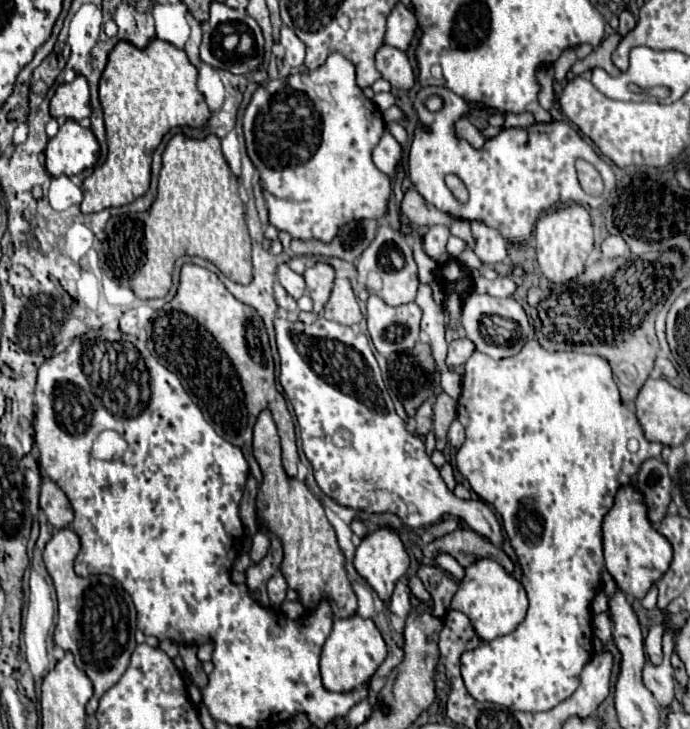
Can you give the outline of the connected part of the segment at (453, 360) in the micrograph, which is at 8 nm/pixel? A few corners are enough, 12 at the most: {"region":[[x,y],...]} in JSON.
{"region":[[466,337],[454,339],[448,347],[448,367],[460,367],[474,353]]}

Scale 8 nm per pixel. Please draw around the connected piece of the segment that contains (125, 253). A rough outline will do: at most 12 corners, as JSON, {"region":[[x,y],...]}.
{"region":[[174,135],[158,195],[110,217],[102,271],[140,299],[198,255],[252,281],[220,139]]}

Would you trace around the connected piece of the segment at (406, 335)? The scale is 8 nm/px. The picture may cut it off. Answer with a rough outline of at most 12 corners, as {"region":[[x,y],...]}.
{"region":[[378,295],[366,307],[368,333],[380,355],[416,345],[416,303],[390,307]]}

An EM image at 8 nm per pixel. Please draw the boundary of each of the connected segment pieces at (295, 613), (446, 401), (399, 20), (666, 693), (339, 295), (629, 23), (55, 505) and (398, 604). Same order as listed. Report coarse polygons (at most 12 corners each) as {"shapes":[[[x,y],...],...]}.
{"shapes":[[[284,601],[282,611],[286,617],[298,619],[304,615],[300,601]],[[440,393],[434,403],[438,451],[446,447],[446,431],[456,417],[456,401]],[[396,3],[388,15],[386,43],[406,51],[416,17]],[[668,657],[660,667],[646,661],[642,677],[662,707],[674,697]],[[336,277],[324,317],[360,323],[362,311],[346,277]],[[627,9],[618,15],[617,31],[625,36],[635,27],[635,18]],[[50,477],[42,479],[40,509],[56,529],[70,525],[74,511]],[[402,577],[388,601],[388,609],[406,617],[410,609],[408,579]]]}

